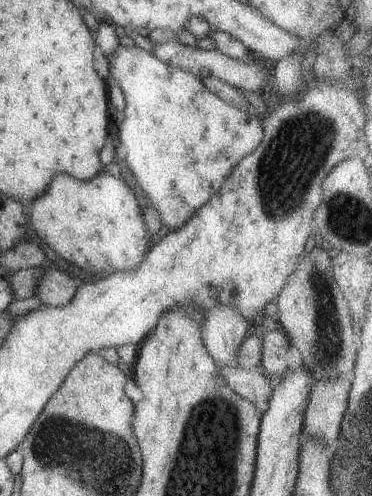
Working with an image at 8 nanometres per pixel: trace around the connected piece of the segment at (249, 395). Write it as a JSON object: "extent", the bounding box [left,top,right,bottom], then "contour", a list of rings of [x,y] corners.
{"extent":[217,367,272,404],"contour":[[[217,367],[221,379],[235,394],[241,398],[257,404],[268,400],[272,394],[269,376],[259,368],[243,369],[239,367]]]}

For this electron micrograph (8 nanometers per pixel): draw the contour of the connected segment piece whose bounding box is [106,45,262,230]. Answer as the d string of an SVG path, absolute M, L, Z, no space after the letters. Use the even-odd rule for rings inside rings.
M119 45L106 55L106 62L108 74L115 80L126 102L123 121L118 126L123 160L145 193L147 203L151 203L156 210L160 224L169 230L179 228L186 218L191 218L219 190L239 160L258 145L262 135L260 117L217 98L195 75L159 60L137 46Z

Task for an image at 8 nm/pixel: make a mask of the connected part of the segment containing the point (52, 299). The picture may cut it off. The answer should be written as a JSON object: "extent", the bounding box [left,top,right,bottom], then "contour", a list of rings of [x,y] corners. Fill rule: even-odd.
{"extent":[34,269,76,307],"contour":[[[46,269],[36,280],[34,295],[39,298],[41,304],[58,307],[71,300],[76,288],[67,274],[55,269]]]}

